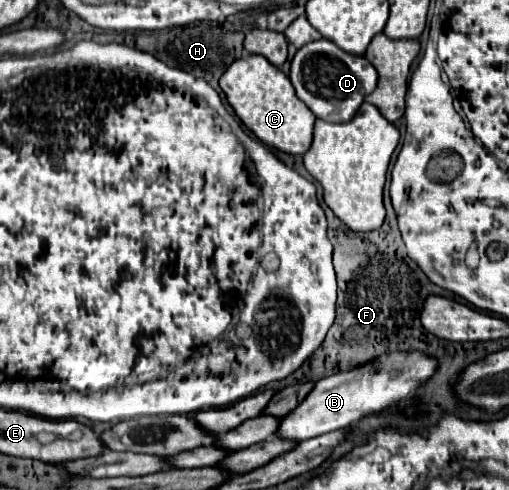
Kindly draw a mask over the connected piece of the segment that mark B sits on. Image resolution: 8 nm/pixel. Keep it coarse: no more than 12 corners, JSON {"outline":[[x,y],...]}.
{"outline":[[390,353],[314,383],[278,423],[290,443],[396,405],[436,359]]}

